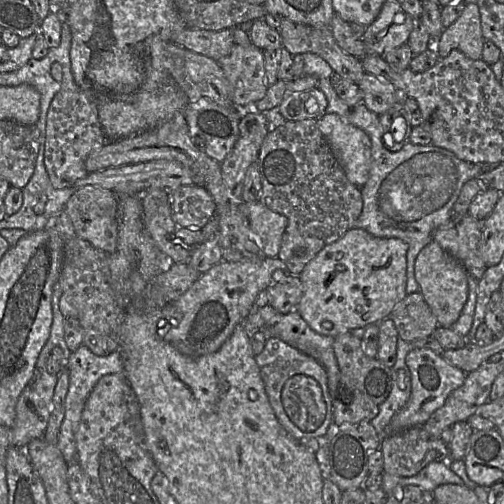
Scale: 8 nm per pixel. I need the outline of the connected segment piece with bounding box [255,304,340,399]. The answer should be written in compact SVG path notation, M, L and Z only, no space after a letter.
M269 304L262 308L255 309L256 315L261 317L264 323L264 328L267 330L266 333L268 337L278 338L288 343L299 351L314 358L319 364L322 365L328 376L328 390L331 399L339 398L338 385L340 383L340 370L333 349L334 338L314 331L296 309L287 314L278 312Z

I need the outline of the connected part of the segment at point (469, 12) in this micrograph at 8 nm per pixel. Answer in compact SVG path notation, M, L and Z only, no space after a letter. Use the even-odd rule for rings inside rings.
M470 2L466 3L457 20L446 27L438 39L432 40L432 46L439 58L458 49L470 59L479 60L483 42L479 8L476 3Z

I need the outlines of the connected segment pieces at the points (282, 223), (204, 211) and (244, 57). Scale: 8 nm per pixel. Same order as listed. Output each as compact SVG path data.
M260 201L243 203L243 213L249 221L249 227L258 240L266 257L278 256L283 233L288 219L267 208Z
M197 185L180 186L171 191L171 207L176 225L184 228L202 229L216 212L211 194Z
M235 44L230 53L218 62L231 85L235 108L251 108L266 95L269 85L265 78L262 49L253 44Z

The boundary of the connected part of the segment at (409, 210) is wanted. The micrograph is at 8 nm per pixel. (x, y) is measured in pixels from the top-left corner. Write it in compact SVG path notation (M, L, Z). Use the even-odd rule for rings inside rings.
M306 52L303 55L303 75L318 78L318 86L326 96L328 105L325 113L334 113L362 129L371 140L371 163L369 177L360 188L363 207L355 227L381 238L399 238L408 245L406 294L419 291L414 266L419 252L428 245L433 232L448 223L453 206L463 185L472 178L493 169L499 164L470 163L459 159L444 148L430 145L406 143L396 152L389 151L383 144L383 129L379 114L370 111L364 103L347 105L336 93L331 76L333 69L319 55Z

